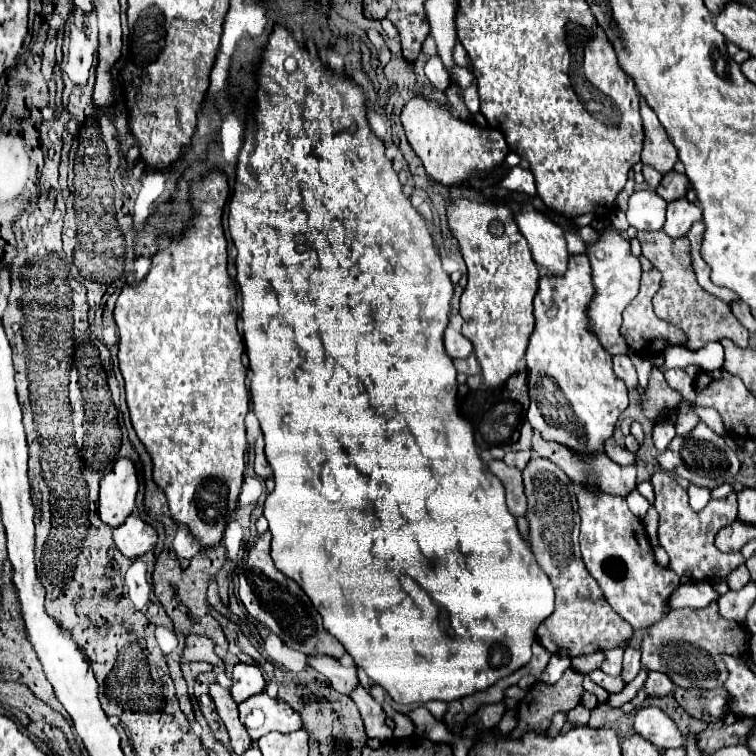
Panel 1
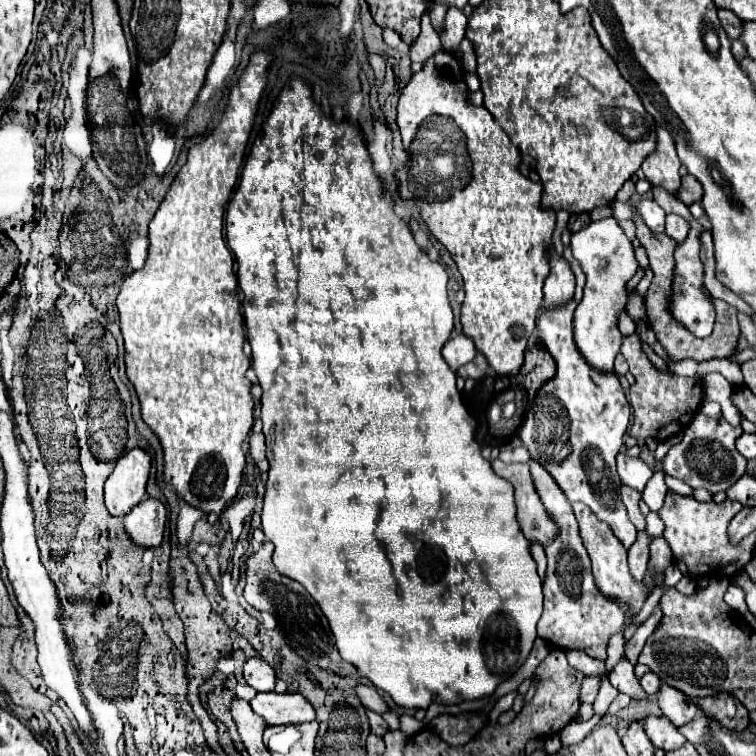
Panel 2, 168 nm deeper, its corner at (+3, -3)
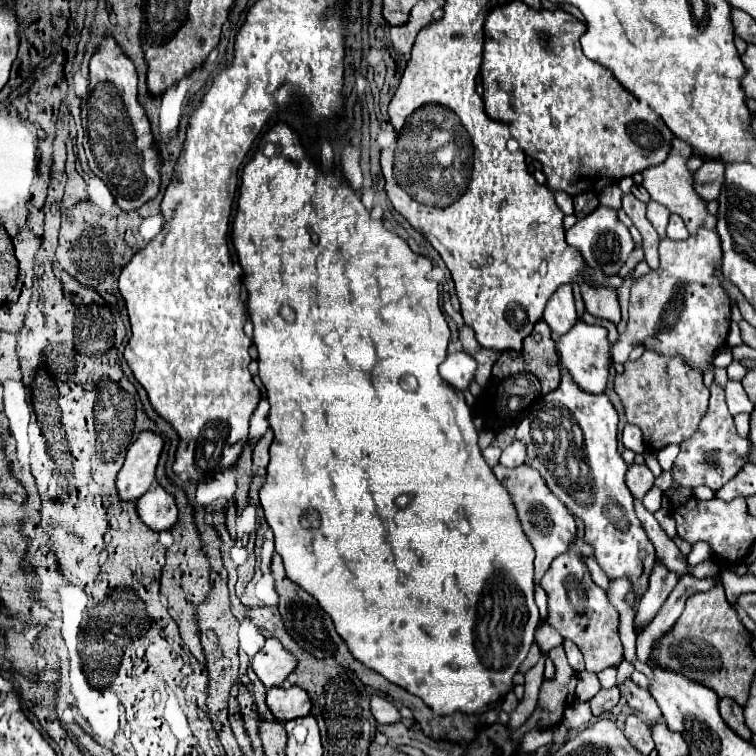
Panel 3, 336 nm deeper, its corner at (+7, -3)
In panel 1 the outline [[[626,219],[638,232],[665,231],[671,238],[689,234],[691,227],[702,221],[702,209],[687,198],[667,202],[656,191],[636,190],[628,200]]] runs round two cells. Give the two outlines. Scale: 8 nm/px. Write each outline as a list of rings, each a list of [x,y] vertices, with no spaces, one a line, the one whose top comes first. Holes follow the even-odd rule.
[[[636,190],[628,200],[626,219],[638,232],[660,231],[666,220],[668,202],[656,191]]]
[[[687,198],[668,202],[666,220],[662,231],[671,238],[689,234],[691,227],[702,221],[702,209],[698,203],[691,203]]]

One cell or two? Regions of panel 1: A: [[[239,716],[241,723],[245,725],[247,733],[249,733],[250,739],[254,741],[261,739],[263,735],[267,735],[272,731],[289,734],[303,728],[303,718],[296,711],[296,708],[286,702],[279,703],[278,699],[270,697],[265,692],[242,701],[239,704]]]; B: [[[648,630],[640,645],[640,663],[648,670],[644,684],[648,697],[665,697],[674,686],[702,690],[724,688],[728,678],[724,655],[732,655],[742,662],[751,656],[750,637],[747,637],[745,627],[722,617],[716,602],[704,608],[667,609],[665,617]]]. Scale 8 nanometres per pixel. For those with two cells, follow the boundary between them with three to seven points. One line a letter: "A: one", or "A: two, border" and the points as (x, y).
A: one
B: two, border (648, 671), (663, 672), (674, 685)

